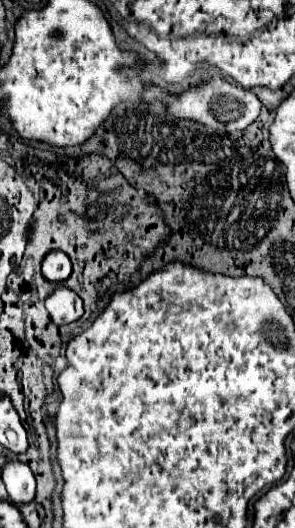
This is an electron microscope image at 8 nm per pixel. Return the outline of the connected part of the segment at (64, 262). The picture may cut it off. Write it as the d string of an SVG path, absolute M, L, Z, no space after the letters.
M49 253L45 259L43 259L43 277L51 283L57 283L57 281L65 281L69 279L71 275L71 261L65 253Z

